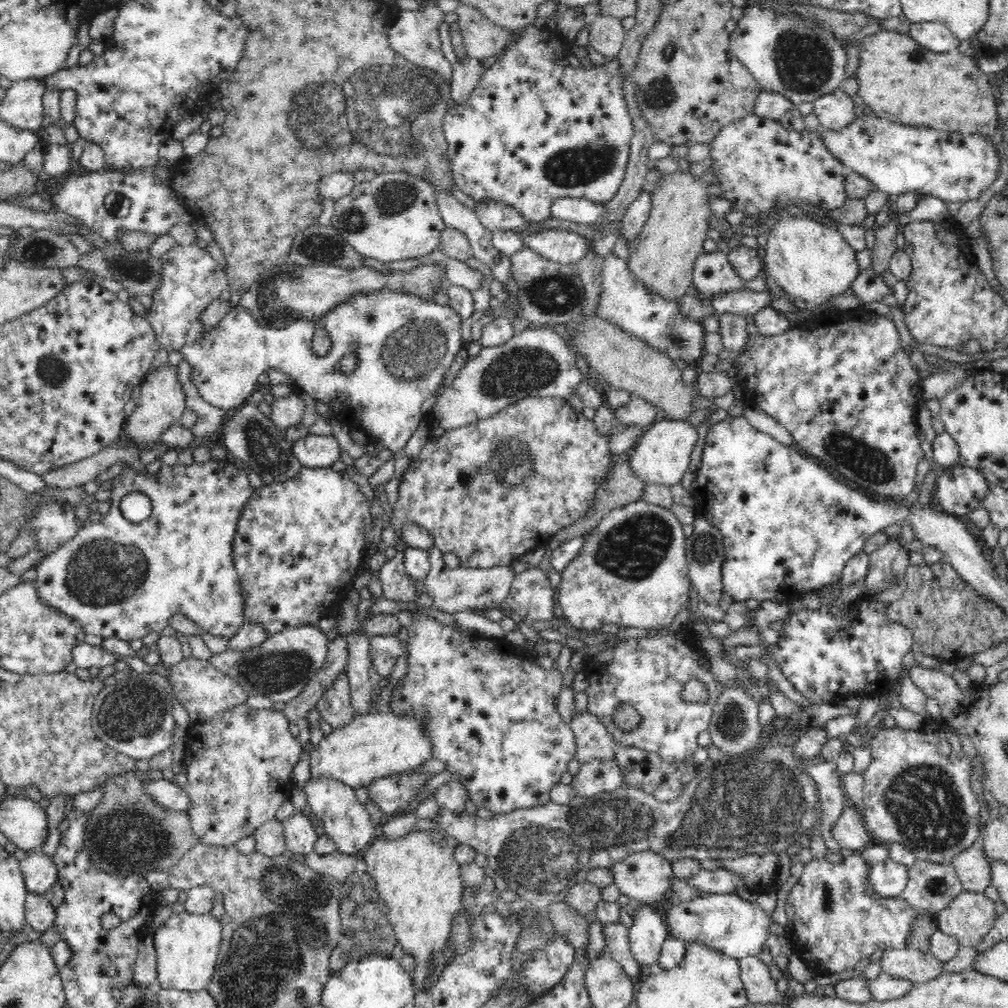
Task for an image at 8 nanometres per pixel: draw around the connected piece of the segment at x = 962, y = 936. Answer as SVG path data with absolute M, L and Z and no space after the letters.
M963 890L960 894L957 894L952 902L949 902L948 906L945 906L942 910L936 912L937 925L944 934L950 934L956 939L962 946L976 946L984 938L985 934L994 926L997 919L996 907L994 907L994 901L984 895L983 892L974 892Z

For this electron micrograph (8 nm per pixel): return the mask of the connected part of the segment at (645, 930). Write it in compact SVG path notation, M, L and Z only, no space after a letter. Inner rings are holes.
M640 905L632 913L632 923L628 927L629 943L632 949L632 955L636 957L638 963L649 966L652 973L663 972L662 968L657 965L657 958L669 930L664 924L663 911L658 911L657 906Z

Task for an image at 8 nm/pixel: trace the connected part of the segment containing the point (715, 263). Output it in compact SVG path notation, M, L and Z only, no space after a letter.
M714 249L702 251L693 262L693 288L706 295L744 288L744 281L732 268L727 254Z

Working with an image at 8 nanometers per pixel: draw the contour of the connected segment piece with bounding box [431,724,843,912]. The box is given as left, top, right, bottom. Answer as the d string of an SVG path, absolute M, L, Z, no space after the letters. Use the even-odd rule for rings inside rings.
M788 724L784 725L783 727L775 727L773 725L773 730L770 730L770 732L763 732L761 734L761 743L759 747L756 747L751 753L745 754L745 755L740 755L737 758L726 758L724 759L724 761L722 763L716 762L714 764L709 763L706 766L701 766L701 768L698 771L698 774L685 786L685 789L682 791L682 794L680 795L680 798L677 798L676 800L674 800L674 802L660 802L659 800L656 800L652 795L650 794L646 794L642 789L639 789L638 787L636 788L632 788L632 787L627 787L626 785L622 785L619 786L618 789L614 789L614 790L603 790L602 792L598 792L598 794L596 794L596 796L577 796L574 800L574 802L570 802L568 804L558 804L554 801L550 801L548 802L548 804L545 804L544 806L536 806L536 808L526 808L526 809L518 809L518 810L511 810L508 811L507 813L500 813L497 815L493 815L492 818L488 818L488 819L484 819L478 815L476 815L476 813L472 813L472 812L467 812L466 809L464 809L463 811L450 811L448 810L448 808L438 804L438 810L436 812L436 815L434 818L431 818L431 821L434 822L434 824L437 826L437 828L439 828L439 831L441 831L442 833L446 833L446 835L448 837L450 837L450 839L454 839L455 841L457 841L458 843L466 843L468 845L470 845L471 847L474 847L474 850L484 853L487 858L488 858L488 862L490 865L490 868L492 868L492 876L495 879L496 884L498 885L500 890L514 890L514 892L516 892L516 900L514 900L514 902L511 902L510 908L511 910L514 912L518 912L520 909L525 909L526 907L530 907L530 909L536 909L538 911L546 911L548 909L548 906L550 906L550 904L552 904L552 902L562 902L565 900L566 896L567 896L567 892L568 890L570 890L571 886L574 886L575 884L578 884L579 882L582 881L586 881L587 880L587 876L588 873L591 872L592 869L595 868L607 868L607 869L612 869L614 868L614 866L616 866L616 864L620 864L620 862L622 862L625 858L628 858L628 856L630 856L631 854L636 854L638 852L642 852L642 851L652 851L655 852L656 854L659 854L664 860L668 860L670 862L674 861L674 860L680 860L681 858L691 858L694 860L712 860L712 858L715 859L719 859L719 860L726 860L726 858L740 858L740 857L750 857L751 855L754 854L768 854L768 852L773 852L774 854L784 854L784 852L786 852L787 848L790 848L790 846L794 846L794 844L801 844L803 847L810 847L810 843L811 843L811 838L817 834L818 831L818 826L820 824L820 822L822 822L822 815L823 815L823 810L822 810L822 805L821 802L819 801L819 790L817 789L817 784L814 782L814 779L812 779L812 776L810 776L810 774L808 774L808 769L806 769L806 766L808 766L809 763L812 762L821 762L821 760L824 761L832 761L836 758L836 755L838 754L838 752L840 752L840 749L842 748L843 745L843 738L840 737L827 737L826 741L824 742L824 744L822 745L822 748L820 749L820 751L817 753L816 756L813 756L810 759L804 759L801 757L798 757L798 755L794 755L796 754L796 742L798 742L799 740L799 736L800 733L802 731L800 730L796 730L794 729L794 727L788 727Z

